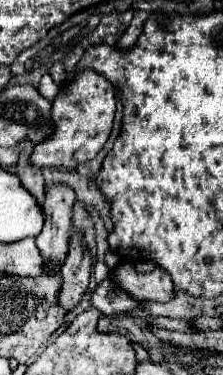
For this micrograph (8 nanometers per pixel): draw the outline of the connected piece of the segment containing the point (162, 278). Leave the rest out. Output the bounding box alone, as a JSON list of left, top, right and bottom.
[110,262,174,302]

